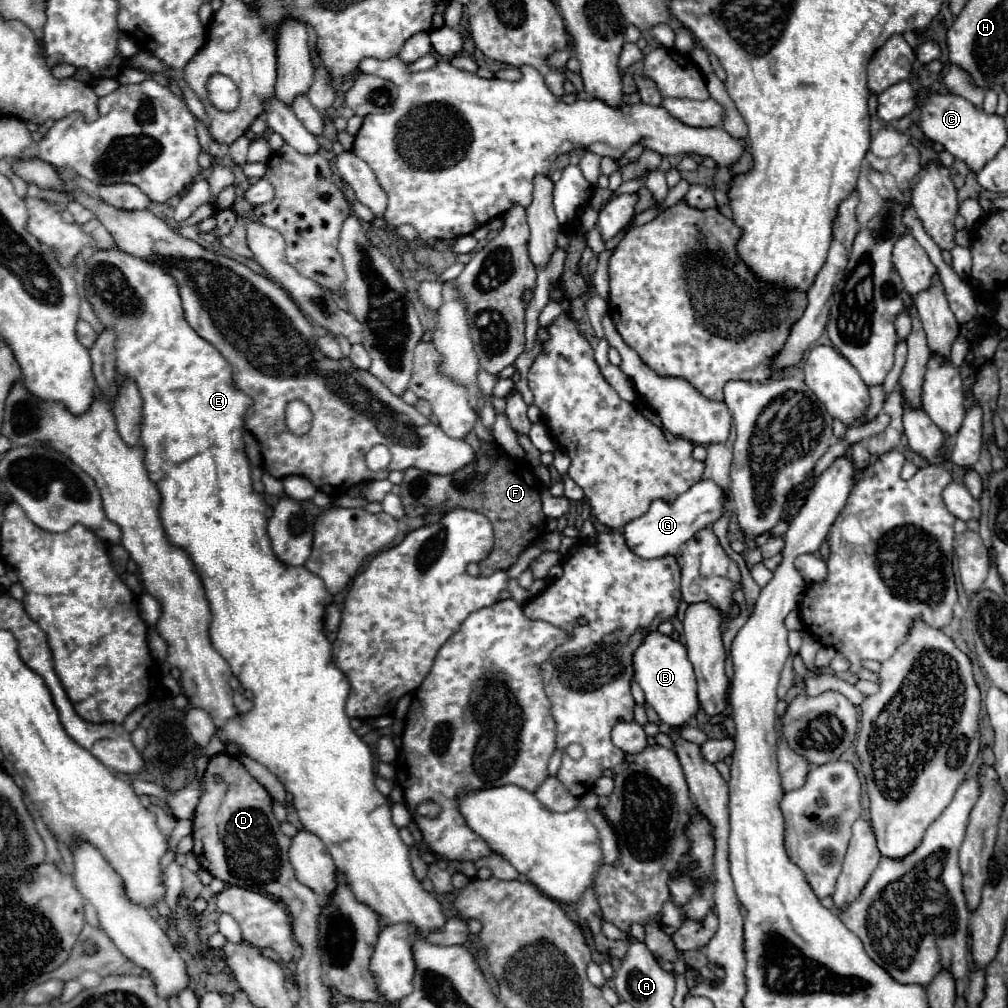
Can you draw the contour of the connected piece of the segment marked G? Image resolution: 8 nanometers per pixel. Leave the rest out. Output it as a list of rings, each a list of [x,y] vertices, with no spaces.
[[[712,479],[698,481],[686,493],[682,493],[674,503],[654,501],[650,505],[648,513],[644,513],[642,517],[628,523],[624,527],[626,543],[636,555],[640,555],[644,559],[678,553],[680,547],[688,539],[692,539],[698,531],[710,527],[714,521],[718,521],[724,515],[724,509],[722,509],[724,499],[726,499],[726,491],[720,485],[716,485]]]

